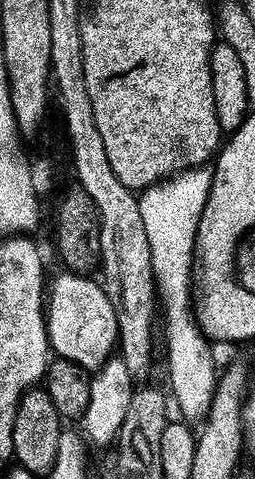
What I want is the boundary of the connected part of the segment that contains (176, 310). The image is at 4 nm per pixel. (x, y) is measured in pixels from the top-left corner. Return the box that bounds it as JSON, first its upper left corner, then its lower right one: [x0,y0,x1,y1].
[138,168,217,424]

